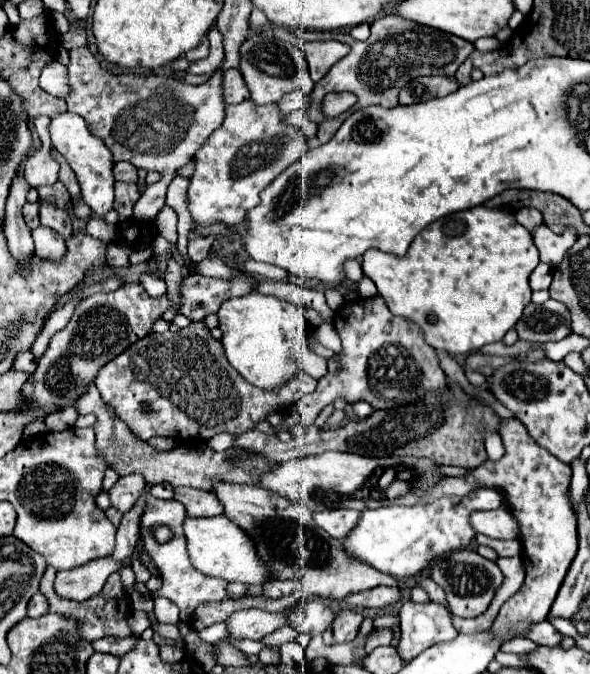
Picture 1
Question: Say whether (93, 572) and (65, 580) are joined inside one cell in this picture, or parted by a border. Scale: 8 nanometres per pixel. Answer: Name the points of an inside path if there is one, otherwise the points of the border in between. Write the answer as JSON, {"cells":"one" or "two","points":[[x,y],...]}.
{"cells":"one","points":[[79,574]]}

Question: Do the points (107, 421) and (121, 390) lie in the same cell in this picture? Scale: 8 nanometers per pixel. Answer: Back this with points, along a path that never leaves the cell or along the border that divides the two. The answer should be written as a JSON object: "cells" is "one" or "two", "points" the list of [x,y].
{"cells":"two","points":[[94,384],[100,392],[102,401],[114,410],[114,413],[122,419],[135,437],[148,442]]}

